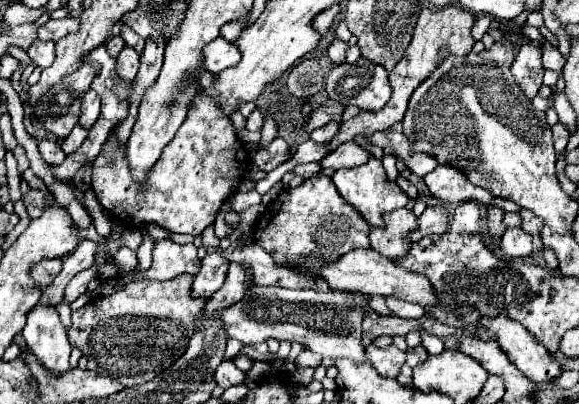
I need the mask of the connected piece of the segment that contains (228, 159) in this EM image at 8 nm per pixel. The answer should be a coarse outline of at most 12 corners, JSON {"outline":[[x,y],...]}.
{"outline":[[199,92],[175,138],[131,180],[111,132],[91,188],[123,226],[197,236],[249,156]]}

